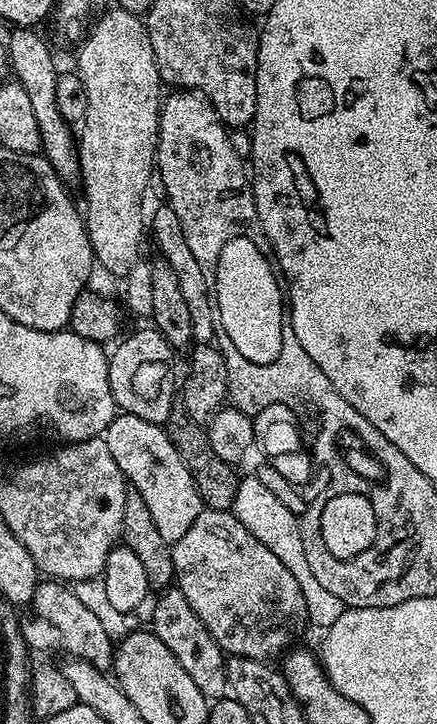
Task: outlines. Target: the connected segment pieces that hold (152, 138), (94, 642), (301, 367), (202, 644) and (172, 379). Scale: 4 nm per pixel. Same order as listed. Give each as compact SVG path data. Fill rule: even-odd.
M112 6L95 17L96 25L79 41L74 72L86 92L86 112L78 128L80 153L79 183L84 183L82 215L88 227L88 237L95 263L100 264L117 278L127 276L134 265L141 263L140 247L146 236L146 212L144 216L144 191L148 179L154 176L156 143L160 133L160 109L162 107L162 81L154 58L154 46L150 46L148 29L141 17Z
M55 578L37 583L32 602L23 613L20 629L29 649L36 652L65 652L65 657L85 660L101 670L111 669L114 655L114 641L99 624L98 618L74 594L67 583Z
M285 322L284 327L280 327L280 340L276 343L278 349L274 362L253 362L245 358L238 348L238 338L234 336L223 336L217 331L214 343L219 348L221 354L226 358L226 374L228 375L228 395L231 403L241 411L255 414L260 409L279 404L285 399L284 384L292 392L301 392L305 397L320 396L320 392L328 392L332 396L334 386L324 384L326 374L318 370L318 366L301 350L298 338L294 338L294 326L292 322Z
M169 586L157 596L160 597L157 598L156 605L152 608L150 631L165 644L170 654L174 654L174 658L178 658L182 670L190 674L194 686L202 690L202 694L209 702L225 699L228 692L228 679L224 669L226 654L218 646L218 642L210 638L210 630L202 626L202 618L198 618L198 614L190 610L190 602L186 602L180 588Z
M152 326L140 328L122 340L115 345L116 349L111 349L108 358L110 394L114 394L117 409L121 413L138 415L146 422L167 425L174 406L172 395L178 392L178 376L176 380L176 372L172 369L174 349L163 334Z

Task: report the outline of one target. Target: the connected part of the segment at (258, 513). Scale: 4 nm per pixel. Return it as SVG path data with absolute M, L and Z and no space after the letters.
M256 474L248 477L245 475L241 479L230 511L238 518L238 522L242 522L242 526L246 526L246 530L250 530L250 534L254 534L254 538L258 538L258 542L262 542L262 546L266 546L266 550L270 550L270 554L276 555L278 562L282 562L282 566L286 566L290 574L294 574L294 579L302 590L302 598L306 598L309 625L317 624L320 630L326 630L334 622L338 622L338 618L342 618L346 605L334 598L334 594L330 594L330 590L326 590L326 586L322 586L322 582L318 582L318 578L310 570L306 546L302 546L301 517L291 513L289 507L277 499L277 495L269 491L268 487L262 486Z

